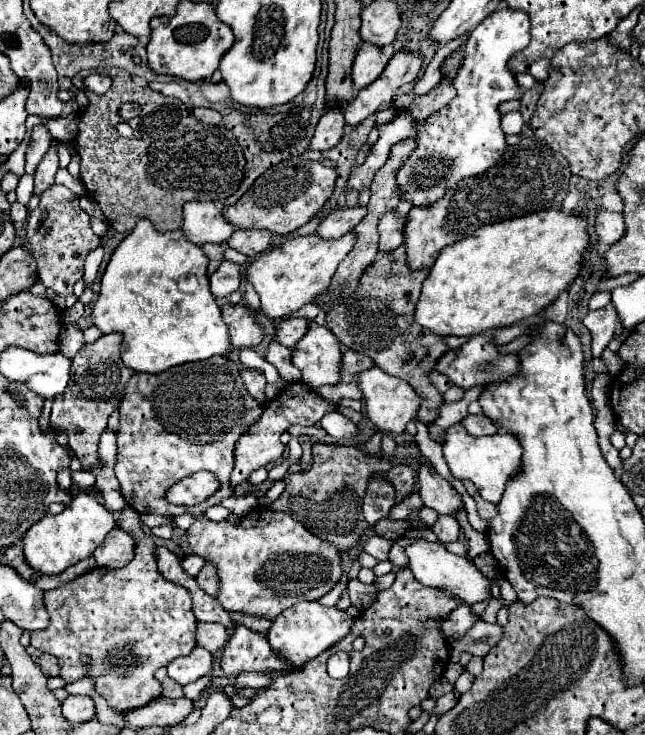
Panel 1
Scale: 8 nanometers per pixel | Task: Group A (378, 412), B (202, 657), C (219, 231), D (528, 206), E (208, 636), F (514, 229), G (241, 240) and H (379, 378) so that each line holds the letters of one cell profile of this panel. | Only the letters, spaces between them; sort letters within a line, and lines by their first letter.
A H
B
C
D
E
F
G

